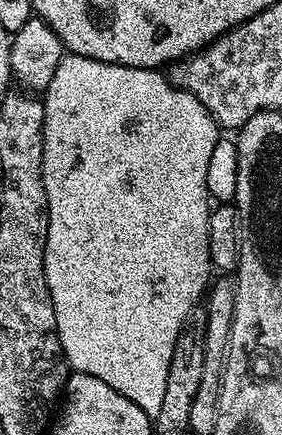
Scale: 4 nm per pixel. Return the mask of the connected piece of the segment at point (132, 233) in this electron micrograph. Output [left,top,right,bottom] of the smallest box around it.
[42,53,218,416]

